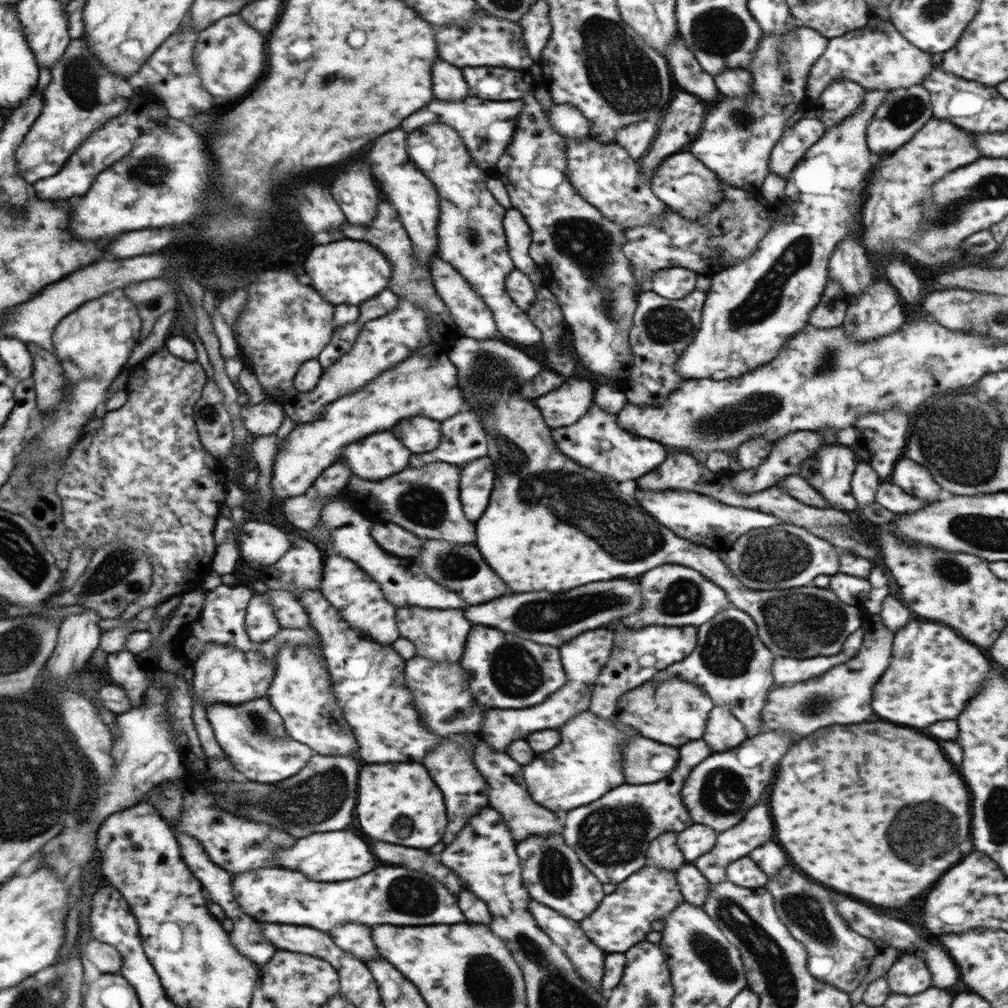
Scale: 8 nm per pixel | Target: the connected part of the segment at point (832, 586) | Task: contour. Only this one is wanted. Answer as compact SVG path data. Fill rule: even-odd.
M844 573L830 576L828 587L838 598L850 606L860 607L863 599L870 594L872 585L866 578L856 578Z

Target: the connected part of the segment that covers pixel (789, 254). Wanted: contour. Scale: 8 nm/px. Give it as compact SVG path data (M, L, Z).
M866 88L866 96L864 96L863 104L860 104L860 108L856 108L856 112L847 119L842 120L842 124L838 124L834 128L826 129L824 136L818 140L818 142L812 144L810 148L805 152L804 158L795 166L794 170L788 174L785 186L785 200L790 206L789 212L783 217L783 220L778 220L774 223L774 226L768 230L768 235L759 242L758 249L749 257L744 260L740 259L739 264L734 267L730 267L730 270L724 270L711 277L710 292L704 294L703 312L701 315L700 330L696 334L696 338L692 340L692 344L688 344L684 349L684 354L680 356L680 360L676 362L677 372L685 379L712 379L712 380L724 380L731 378L739 378L740 376L755 370L756 367L770 363L772 359L776 358L776 355L780 352L780 347L784 346L784 343L788 342L788 339L796 335L798 331L801 331L806 324L809 323L812 310L820 303L820 298L824 294L824 289L829 280L829 260L832 254L835 252L836 246L847 238L848 233L856 231L858 224L856 224L856 215L858 211L863 210L864 206L864 179L872 167L872 161L874 161L874 154L870 152L867 143L867 128L870 124L870 120L874 116L876 109L880 106L880 103L884 102L886 93L890 90L868 90Z

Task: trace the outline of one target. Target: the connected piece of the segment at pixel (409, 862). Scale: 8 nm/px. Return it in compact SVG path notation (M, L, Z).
M370 840L370 848L372 848L374 856L378 852L378 860L382 860L382 862L398 864L398 866L412 868L412 870L424 870L424 872L428 872L428 875L440 880L442 884L446 884L454 894L458 894L462 890L462 882L456 878L456 874L452 870L448 870L440 864L438 854L428 854L426 850L404 848L404 846L376 842L376 840Z

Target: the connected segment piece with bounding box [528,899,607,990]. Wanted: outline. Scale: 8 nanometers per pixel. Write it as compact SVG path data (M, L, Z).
M531 899L528 902L528 910L532 917L538 923L538 927L548 934L552 942L560 947L572 961L572 966L578 971L578 975L588 982L588 985L596 989L602 989L602 977L604 976L604 960L607 952L597 947L584 933L583 927L580 927L580 921L569 919L558 911Z

